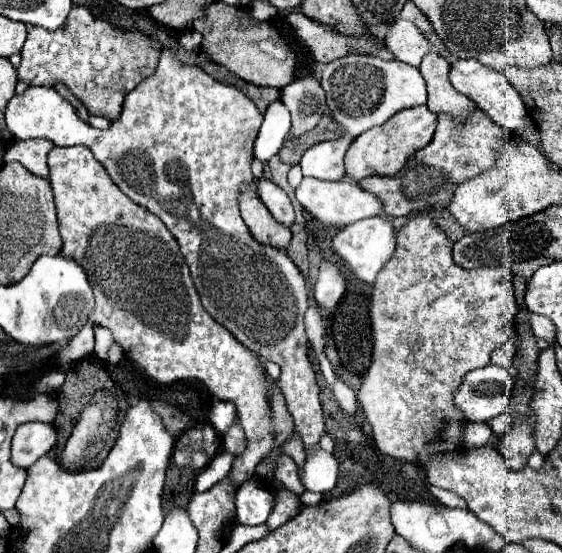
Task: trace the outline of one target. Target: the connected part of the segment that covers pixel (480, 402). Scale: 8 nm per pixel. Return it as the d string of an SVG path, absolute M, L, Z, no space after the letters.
M489 364L465 374L453 394L453 404L467 422L485 422L507 408L511 390L513 374L501 366Z

